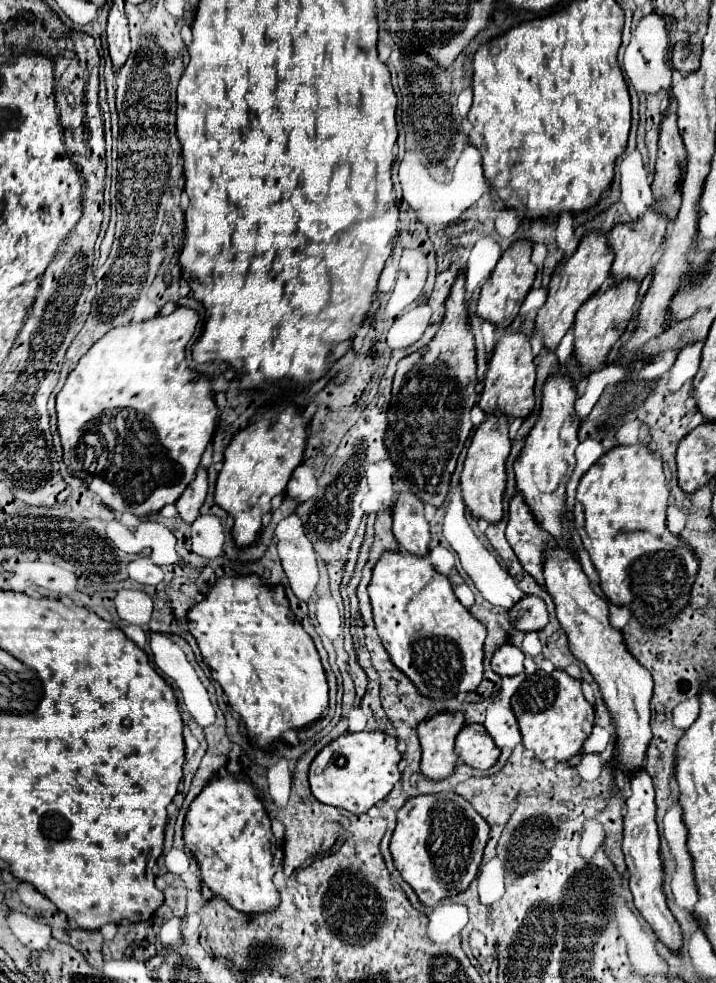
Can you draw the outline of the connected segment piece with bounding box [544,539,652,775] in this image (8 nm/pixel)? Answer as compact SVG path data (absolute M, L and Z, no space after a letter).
M554 539L554 547L546 547L544 551L544 579L546 579L546 591L552 595L554 603L556 603L556 615L558 621L568 637L570 643L570 651L572 655L582 661L588 671L594 675L602 697L612 713L614 719L614 727L616 727L616 735L618 735L618 743L620 743L620 771L624 771L624 775L630 775L632 771L638 771L642 767L644 761L644 753L648 747L648 741L652 739L652 731L650 731L650 697L652 697L652 677L650 673L628 653L622 633L618 629L614 629L610 625L610 615L608 615L608 603L598 597L592 589L590 579L586 577L586 573L582 571L580 559L572 549L566 549L562 545L558 545L558 541Z

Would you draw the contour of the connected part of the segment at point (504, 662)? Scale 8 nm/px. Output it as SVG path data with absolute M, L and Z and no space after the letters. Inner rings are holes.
M504 643L494 651L490 667L502 677L504 675L508 675L508 677L518 675L524 671L524 653L516 645Z

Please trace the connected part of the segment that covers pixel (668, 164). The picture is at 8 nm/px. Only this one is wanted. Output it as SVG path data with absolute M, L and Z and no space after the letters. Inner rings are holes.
M670 97L668 109L660 123L658 159L652 191L656 199L666 199L662 213L672 221L680 209L680 181L684 177L684 145L678 131L676 97Z

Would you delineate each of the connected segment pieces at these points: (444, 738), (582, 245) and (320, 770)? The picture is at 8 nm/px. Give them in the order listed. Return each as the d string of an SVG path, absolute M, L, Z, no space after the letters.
M442 711L418 725L422 745L422 773L428 779L444 779L452 773L458 757L454 753L454 737L464 727L462 711Z
M588 231L588 235L582 237L582 241L578 243L578 249L562 263L556 265L550 285L548 285L548 299L542 305L542 309L538 311L536 317L536 329L544 331L542 337L542 345L546 349L556 349L556 345L560 343L560 339L566 335L566 331L570 329L570 325L574 323L574 315L578 311L578 307L594 293L602 287L604 279L610 273L614 255L608 247L608 239L602 231Z
M372 731L372 733L344 733L338 739L334 739L332 743L328 743L314 757L314 761L310 765L310 773L308 773L312 795L320 803L326 803L326 805L332 805L338 809L346 809L354 815L362 815L374 803L382 801L392 791L392 787L400 781L400 769L398 769L400 759L402 759L402 755L396 749L396 737L390 737L386 733L376 733L376 731Z

